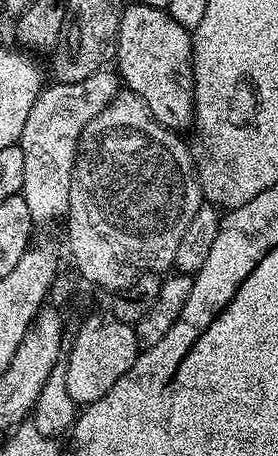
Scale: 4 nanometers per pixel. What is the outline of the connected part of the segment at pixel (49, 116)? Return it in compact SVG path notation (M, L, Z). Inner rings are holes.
M102 69L91 73L91 77L83 77L83 81L70 83L50 82L38 95L35 105L31 105L31 113L27 113L27 125L23 125L23 133L19 146L23 149L23 185L21 195L27 201L27 209L31 209L34 224L53 223L56 219L64 220L69 213L69 194L71 193L71 173L75 165L75 153L79 145L79 137L83 129L104 108L119 90L119 76L116 70Z

